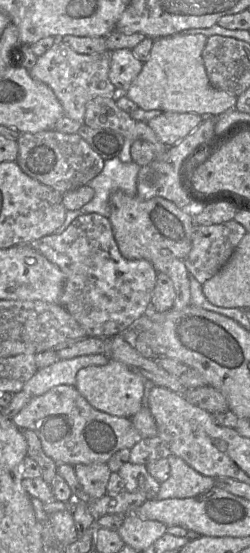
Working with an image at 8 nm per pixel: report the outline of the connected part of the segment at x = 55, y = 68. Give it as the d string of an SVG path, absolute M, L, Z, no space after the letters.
M56 39L49 50L37 57L36 64L29 70L29 74L33 79L51 88L66 117L84 123L85 109L89 101L101 96L113 98L116 102L117 95L122 95L109 80L110 54L109 50L79 54L60 39Z

